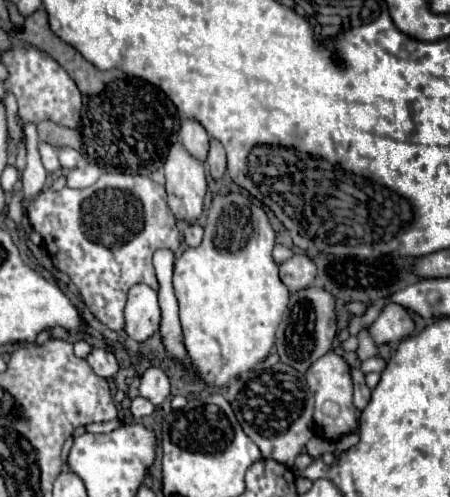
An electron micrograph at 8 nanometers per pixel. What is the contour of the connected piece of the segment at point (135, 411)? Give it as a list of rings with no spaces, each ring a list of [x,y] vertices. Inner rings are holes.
[[[134,397],[130,409],[132,409],[132,415],[134,415],[136,419],[142,419],[142,417],[146,417],[146,415],[152,415],[154,405],[152,405],[148,399],[144,399],[144,397]]]

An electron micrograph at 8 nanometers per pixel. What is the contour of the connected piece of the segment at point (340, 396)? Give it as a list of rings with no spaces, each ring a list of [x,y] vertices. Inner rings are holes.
[[[328,351],[328,355],[320,357],[306,371],[306,381],[316,401],[314,403],[314,423],[316,423],[318,433],[330,441],[338,441],[342,435],[354,433],[358,429],[358,411],[352,403],[352,375],[350,375],[348,361],[340,357],[338,353]]]

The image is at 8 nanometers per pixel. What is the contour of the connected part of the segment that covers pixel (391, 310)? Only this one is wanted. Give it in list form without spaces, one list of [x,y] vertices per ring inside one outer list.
[[[390,303],[380,313],[380,317],[372,323],[370,333],[372,333],[372,337],[378,345],[396,343],[396,341],[402,341],[402,339],[406,339],[414,333],[414,321],[406,313],[404,307],[396,305],[396,303]]]

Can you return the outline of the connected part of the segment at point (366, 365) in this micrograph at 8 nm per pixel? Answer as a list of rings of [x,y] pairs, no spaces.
[[[372,357],[372,359],[366,359],[362,363],[362,373],[370,373],[370,371],[378,371],[380,373],[386,365],[388,365],[388,359],[384,359],[384,357]]]

